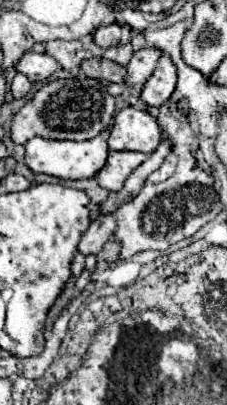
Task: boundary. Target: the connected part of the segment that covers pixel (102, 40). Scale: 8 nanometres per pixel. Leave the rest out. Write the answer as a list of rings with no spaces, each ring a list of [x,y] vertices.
[[[112,23],[112,25],[102,25],[96,29],[94,33],[94,43],[100,47],[112,47],[120,43],[120,25]]]

